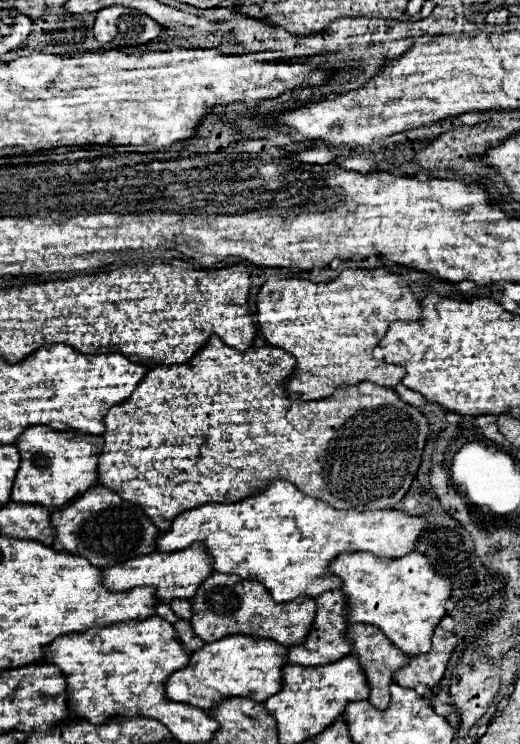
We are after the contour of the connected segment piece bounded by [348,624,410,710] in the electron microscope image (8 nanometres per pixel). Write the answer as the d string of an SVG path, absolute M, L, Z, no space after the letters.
M350 624L348 626L348 640L352 642L352 654L356 654L368 674L368 684L370 684L370 698L368 702L372 702L378 710L388 708L390 704L390 684L394 682L394 672L404 668L406 662L410 660L410 656L406 656L402 650L398 650L388 638L384 638L384 632L376 626L368 626L368 624Z

